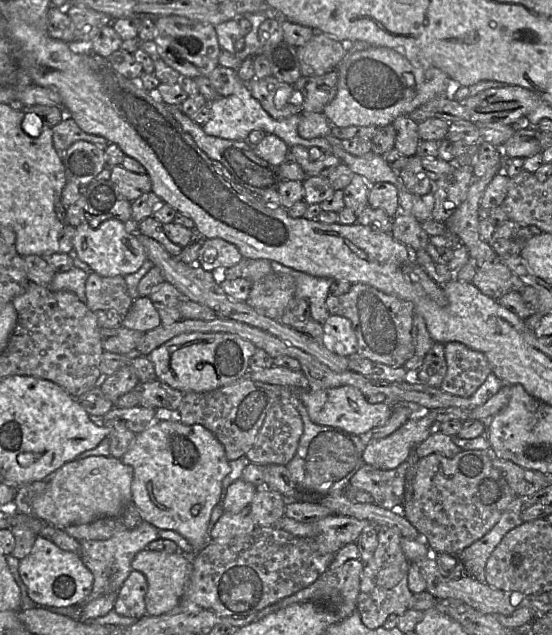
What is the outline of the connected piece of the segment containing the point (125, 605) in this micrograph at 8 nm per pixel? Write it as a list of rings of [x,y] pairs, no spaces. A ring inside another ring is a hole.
[[[132,570],[118,591],[113,610],[121,616],[141,619],[147,615],[147,589],[146,577],[141,572]]]

